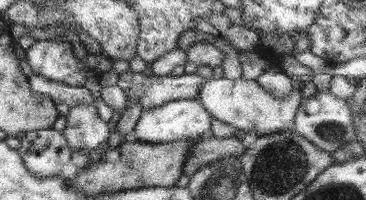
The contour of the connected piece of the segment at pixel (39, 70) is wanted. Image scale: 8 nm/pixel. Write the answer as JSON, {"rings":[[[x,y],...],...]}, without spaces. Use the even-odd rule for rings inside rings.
{"rings":[[[55,39],[38,41],[25,50],[25,61],[30,72],[54,82],[82,87],[88,67],[72,54],[68,41]]]}

